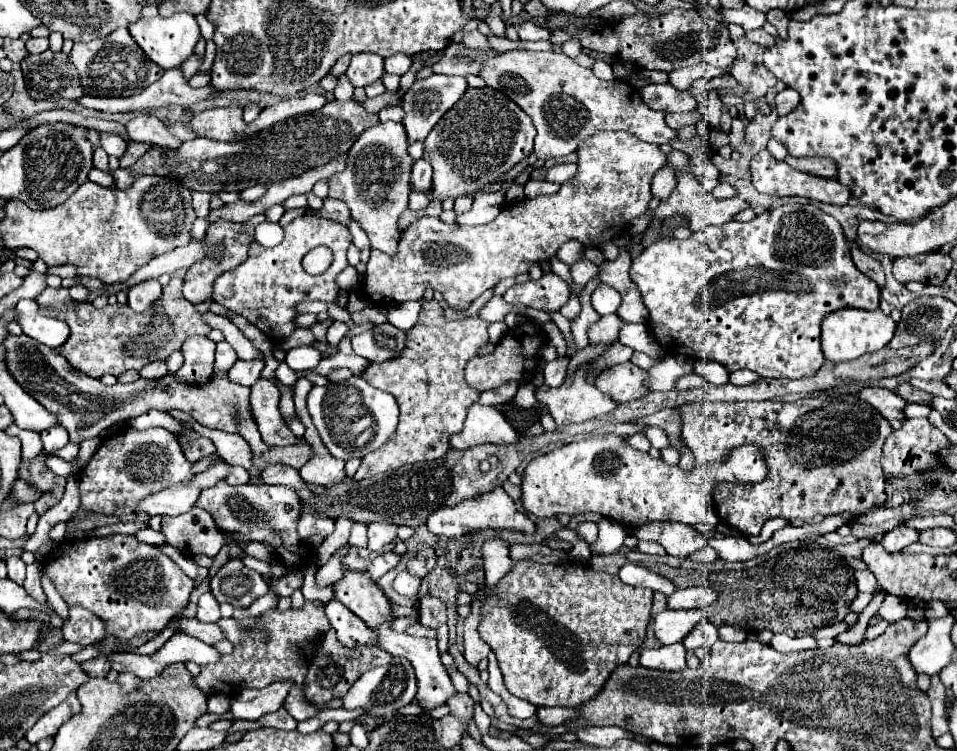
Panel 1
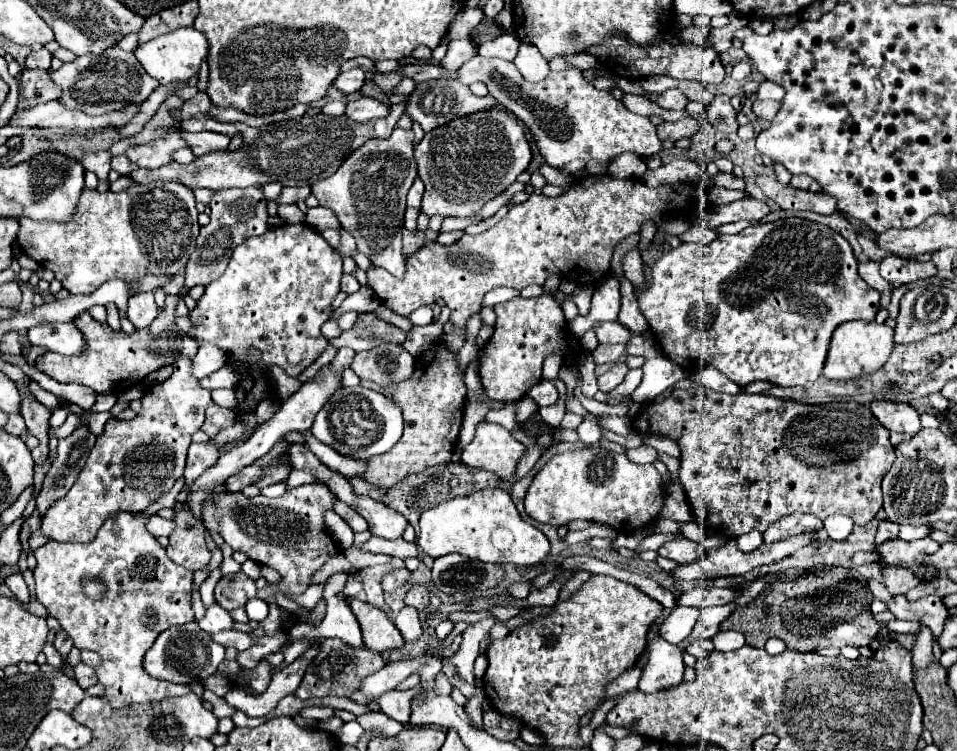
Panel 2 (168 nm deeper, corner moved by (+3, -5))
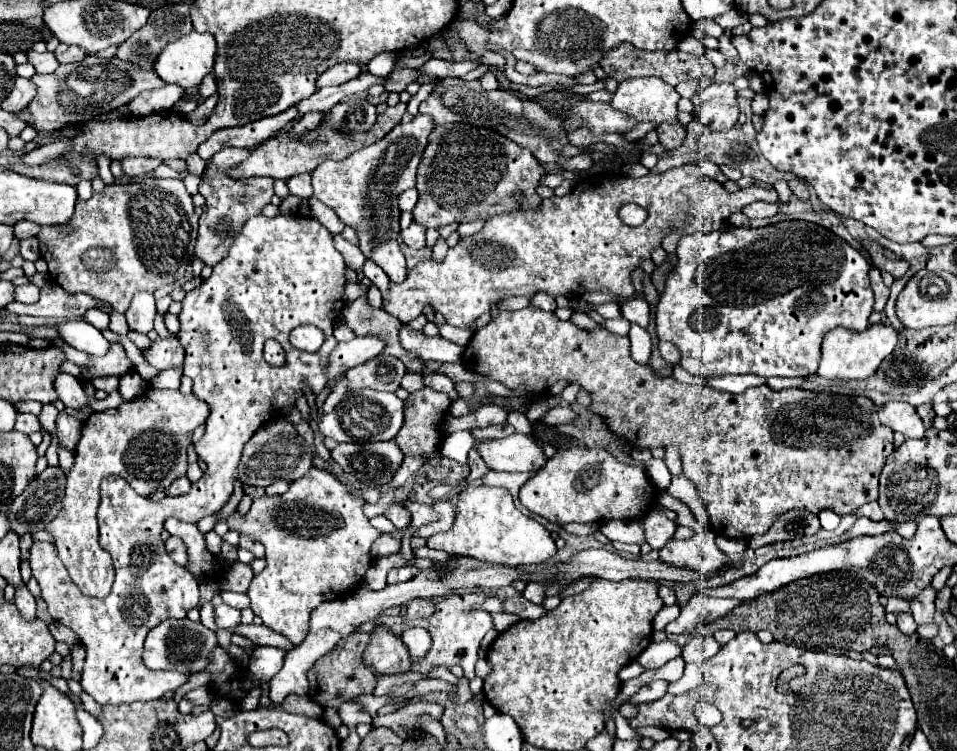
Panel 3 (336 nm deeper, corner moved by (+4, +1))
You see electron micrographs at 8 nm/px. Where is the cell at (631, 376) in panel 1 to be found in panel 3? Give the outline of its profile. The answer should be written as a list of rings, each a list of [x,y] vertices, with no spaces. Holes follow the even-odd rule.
[[[524,307],[520,311],[508,313],[508,311],[500,311],[500,315],[496,319],[492,319],[486,327],[474,331],[470,343],[466,345],[464,353],[462,353],[462,365],[474,373],[480,375],[488,375],[496,381],[500,381],[502,385],[506,385],[508,389],[518,389],[524,387],[524,397],[530,399],[540,399],[548,393],[548,389],[558,383],[558,381],[568,381],[572,385],[578,385],[582,391],[590,393],[590,411],[596,413],[606,427],[616,433],[618,437],[630,441],[634,445],[634,449],[654,449],[654,447],[670,447],[674,445],[680,453],[682,459],[682,467],[684,467],[684,475],[696,485],[700,501],[704,503],[708,515],[710,515],[710,525],[712,531],[716,535],[724,535],[730,539],[744,539],[744,537],[752,537],[752,535],[762,535],[770,529],[770,525],[774,523],[774,519],[778,519],[782,513],[790,511],[790,509],[802,509],[802,511],[810,511],[810,513],[820,513],[824,509],[830,509],[838,515],[850,515],[856,513],[862,505],[876,501],[878,499],[878,475],[888,459],[888,455],[894,451],[892,445],[892,431],[888,427],[882,427],[882,423],[878,421],[878,411],[876,405],[868,399],[868,397],[846,397],[846,395],[836,395],[836,393],[816,393],[816,391],[806,391],[806,389],[782,389],[782,391],[772,391],[768,385],[762,387],[752,387],[746,389],[744,393],[732,395],[726,391],[716,391],[712,387],[692,387],[692,385],[680,385],[676,383],[672,377],[660,377],[654,373],[654,369],[650,365],[640,365],[636,361],[632,361],[630,357],[630,341],[628,337],[620,337],[620,335],[612,335],[610,331],[606,331],[604,327],[586,331],[576,327],[572,321],[556,321],[554,313],[546,313],[534,307]]]

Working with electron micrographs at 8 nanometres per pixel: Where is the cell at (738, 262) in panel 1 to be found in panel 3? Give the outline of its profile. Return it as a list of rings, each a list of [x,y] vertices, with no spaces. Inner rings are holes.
[[[800,221],[800,231],[788,229],[788,223],[776,223],[776,225],[768,225],[768,227],[760,227],[760,229],[728,227],[728,229],[706,233],[706,235],[694,233],[694,235],[682,237],[678,241],[676,255],[678,255],[678,265],[668,275],[664,295],[660,297],[660,303],[656,307],[656,333],[658,333],[660,341],[670,341],[676,345],[676,349],[682,355],[682,359],[680,359],[682,369],[686,369],[692,375],[706,377],[706,379],[720,377],[720,375],[742,375],[742,373],[758,373],[762,377],[774,377],[774,375],[778,375],[778,377],[808,377],[808,375],[816,373],[816,369],[818,369],[820,355],[822,355],[820,353],[822,337],[828,331],[832,331],[836,327],[864,331],[868,327],[868,317],[870,317],[872,305],[874,305],[874,295],[872,295],[870,283],[868,283],[870,263],[862,257],[862,253],[858,249],[850,247],[844,239],[822,229],[816,223]]]

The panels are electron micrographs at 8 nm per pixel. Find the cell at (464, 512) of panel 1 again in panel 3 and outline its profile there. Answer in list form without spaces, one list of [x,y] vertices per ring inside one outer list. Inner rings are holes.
[[[470,485],[458,495],[454,495],[452,501],[458,505],[456,523],[452,529],[432,535],[426,543],[428,549],[438,549],[446,551],[448,555],[472,557],[488,565],[506,565],[506,567],[544,563],[558,551],[548,529],[544,529],[536,519],[516,509],[508,489]]]

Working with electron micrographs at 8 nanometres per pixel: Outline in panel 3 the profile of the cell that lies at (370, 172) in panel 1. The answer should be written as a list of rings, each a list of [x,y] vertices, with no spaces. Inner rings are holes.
[[[416,115],[410,123],[398,123],[384,139],[368,145],[344,161],[326,161],[312,171],[314,197],[330,207],[360,239],[360,251],[372,259],[392,283],[406,279],[406,261],[398,245],[400,209],[398,195],[416,185],[416,169],[434,129],[430,115]]]

